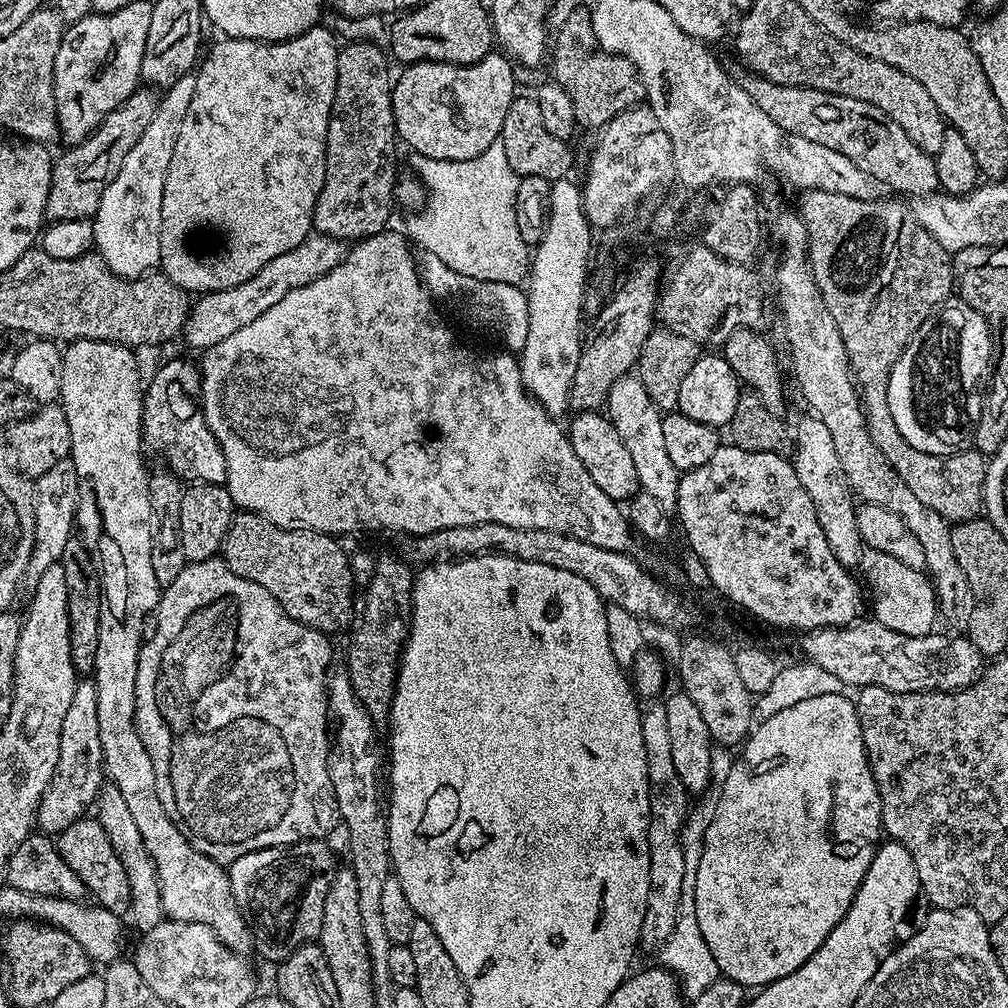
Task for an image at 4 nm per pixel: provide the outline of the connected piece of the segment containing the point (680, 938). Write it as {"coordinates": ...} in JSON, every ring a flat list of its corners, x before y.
{"coordinates":[[704,794,697,800,700,801,697,804,695,801,691,805,680,831,682,859,686,861,686,871,682,878,682,898,678,902,678,922,670,938,666,938,666,942,658,949,659,963,679,980,680,991,688,998,702,994,715,980,721,979,718,962,714,962,714,954,710,954,710,946,706,946,706,938,702,938,702,929,698,926,698,914,694,914,694,885,698,878,698,862,702,862,706,830,710,830,710,822,714,822,716,796]]}

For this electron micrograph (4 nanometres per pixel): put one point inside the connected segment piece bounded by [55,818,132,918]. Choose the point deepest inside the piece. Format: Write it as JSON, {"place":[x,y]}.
{"place":[84,847]}

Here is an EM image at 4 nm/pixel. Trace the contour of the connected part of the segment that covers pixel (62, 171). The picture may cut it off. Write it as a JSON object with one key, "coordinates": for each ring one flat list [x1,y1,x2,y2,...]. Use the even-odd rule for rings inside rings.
{"coordinates":[[140,86,126,98,122,106,118,106,88,135,83,144,71,145,61,156,55,157,52,166,52,185,46,202,45,217,49,221,89,219,96,215,98,202,102,202,102,194,107,181,118,174,122,166,122,158,130,154,134,142,142,138,146,126,154,118,154,110,158,110,160,96,151,87]]}

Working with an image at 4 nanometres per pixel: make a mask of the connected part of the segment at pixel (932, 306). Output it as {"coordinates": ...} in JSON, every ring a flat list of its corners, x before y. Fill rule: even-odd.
{"coordinates":[[809,191,801,196,804,197,800,200,798,213,808,231,808,262,811,264,813,280,841,332,851,374,858,385,860,403,864,406,864,421,874,446,878,446,886,462,890,462,898,478,910,486,910,491,917,496,918,502,922,502,922,506,930,506,930,510,949,522,977,519,984,503,985,457,979,454,931,456,922,450,914,450,914,446,910,446,910,442,898,434,898,426,894,426,888,401,888,379,890,370,894,370,894,362,898,362,902,350,918,326,922,326,922,322,926,322,926,318,947,301,944,299,948,295,953,295,952,256,942,246,938,246,938,242,934,242,932,235,912,218,911,211,905,205,903,208,894,201,897,199,863,200,846,198,846,194]]}

